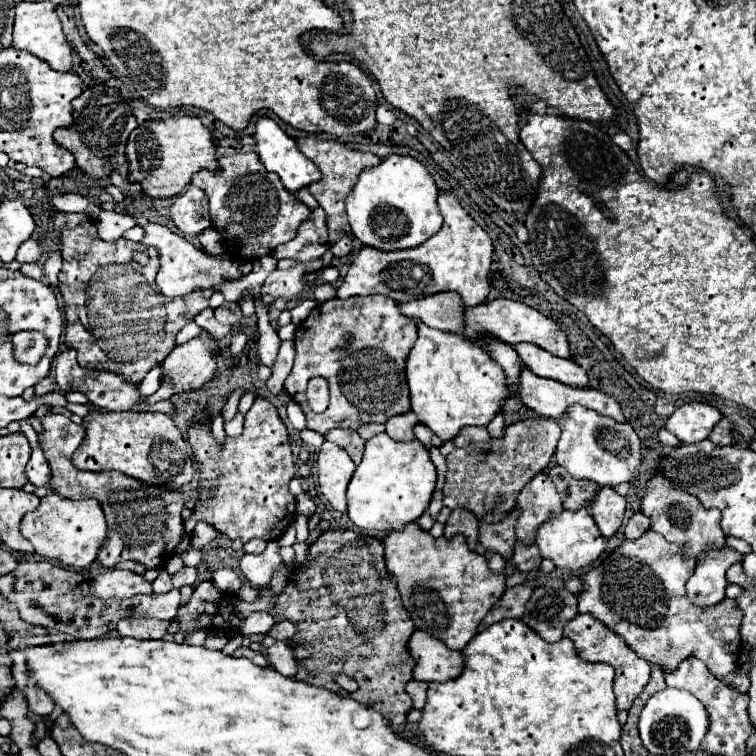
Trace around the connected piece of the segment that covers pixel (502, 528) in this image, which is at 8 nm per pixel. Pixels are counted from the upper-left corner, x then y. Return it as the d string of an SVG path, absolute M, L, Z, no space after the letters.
M515 512L505 516L499 524L485 524L485 520L479 522L479 542L491 550L501 554L503 558L511 558L515 538Z

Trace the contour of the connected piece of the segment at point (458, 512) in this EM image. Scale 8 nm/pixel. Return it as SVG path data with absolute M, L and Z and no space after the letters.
M453 508L451 510L451 516L445 524L445 536L449 538L455 534L467 536L469 548L475 550L475 546L477 546L477 518L467 508Z

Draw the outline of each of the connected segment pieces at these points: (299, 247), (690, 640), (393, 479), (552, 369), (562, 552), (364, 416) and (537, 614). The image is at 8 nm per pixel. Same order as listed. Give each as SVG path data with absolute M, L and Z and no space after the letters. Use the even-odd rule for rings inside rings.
M313 208L309 220L301 222L295 238L287 244L279 244L271 254L275 258L291 258L301 260L307 266L307 282L313 282L315 276L309 268L309 260L321 258L327 250L327 226L325 226L325 212L321 208Z
M645 530L641 538L637 540L623 540L619 548L615 548L599 566L591 568L589 572L581 574L579 580L583 584L579 592L579 612L593 614L597 620L601 620L605 626L609 626L613 632L625 638L625 642L649 664L657 664L663 670L673 672L681 660L687 656L695 656L705 662L705 666L723 682L735 686L739 692L749 690L749 678L741 674L737 668L737 660L741 654L741 622L743 612L741 608L727 598L725 604L699 608L687 600L685 594L685 582L696 568L697 561L693 557L681 558L679 548L673 544L667 544L667 540L653 532Z
M381 432L365 442L363 460L347 486L347 514L355 526L365 530L403 528L403 524L415 522L427 510L435 480L429 450L417 438L399 442Z
M513 344L513 348L519 352L525 368L537 376L553 378L571 386L589 386L587 372L573 360L553 356L535 344Z
M579 508L577 512L561 510L559 514L549 516L549 520L545 520L537 528L535 542L543 558L551 558L557 568L569 568L569 570L579 570L579 568L589 566L605 550L605 538L597 530L587 508Z
M351 296L349 300L331 298L311 310L311 314L299 324L295 334L295 364L285 380L285 392L301 404L307 416L307 428L325 434L331 428L357 430L361 422L385 422L389 416L409 412L409 388L405 380L405 358L417 340L417 328L411 318L401 314L399 304L389 296ZM313 376L323 376L329 382L331 402L323 414L315 414L305 398L307 382Z
M545 588L533 590L525 614L521 620L531 626L543 640L557 642L563 638L563 628L577 616L577 596L567 588Z

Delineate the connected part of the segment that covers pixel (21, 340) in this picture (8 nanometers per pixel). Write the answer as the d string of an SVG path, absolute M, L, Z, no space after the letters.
M39 332L13 334L13 352L17 360L39 360L47 348L47 340Z

